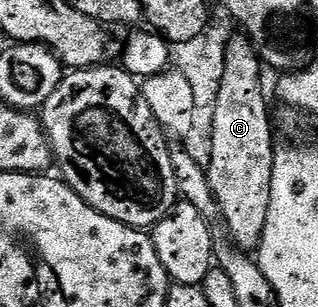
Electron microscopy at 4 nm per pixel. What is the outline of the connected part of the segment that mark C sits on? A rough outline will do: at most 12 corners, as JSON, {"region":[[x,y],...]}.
{"region":[[225,48],[206,173],[231,240],[260,247],[277,149],[260,56]]}

